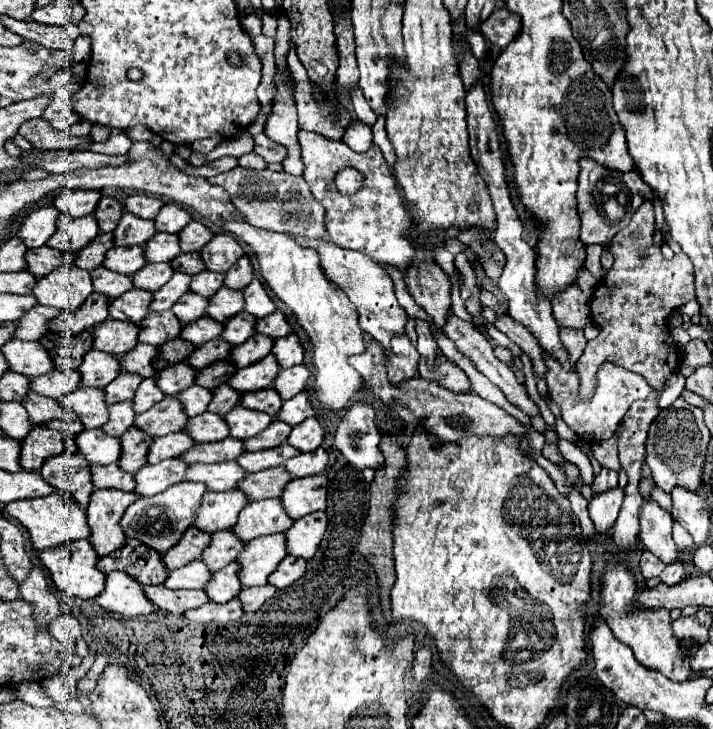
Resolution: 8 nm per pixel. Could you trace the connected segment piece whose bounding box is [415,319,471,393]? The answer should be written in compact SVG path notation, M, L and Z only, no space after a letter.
M415 319L415 331L419 335L417 351L421 355L419 375L427 381L437 381L439 385L451 389L453 393L469 393L467 375L449 359L439 353L437 341L429 329L429 323L423 319Z

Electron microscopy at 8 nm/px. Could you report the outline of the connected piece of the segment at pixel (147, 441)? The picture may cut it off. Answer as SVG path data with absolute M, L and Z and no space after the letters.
M129 427L121 437L121 459L119 467L135 473L139 467L147 465L147 453L149 445L153 443L153 437L145 431L137 431L137 427Z

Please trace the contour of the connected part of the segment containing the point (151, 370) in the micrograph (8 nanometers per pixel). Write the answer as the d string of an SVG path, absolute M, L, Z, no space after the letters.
M139 343L135 349L131 349L127 355L121 357L121 371L137 373L141 377L153 377L155 375L155 361L157 347L149 343Z

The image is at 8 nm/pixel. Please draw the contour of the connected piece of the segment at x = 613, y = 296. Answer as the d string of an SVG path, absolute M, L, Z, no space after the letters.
M645 201L631 217L629 225L621 229L609 243L609 251L613 253L615 263L607 277L597 285L591 299L593 323L599 325L601 333L587 343L583 355L577 361L577 371L581 377L581 399L587 399L593 393L595 373L605 361L643 375L657 391L663 389L667 375L679 367L681 351L671 339L665 321L671 311L695 299L693 265L683 253L675 255L673 259L665 259L661 249L653 245L651 237L635 239L635 235L653 233L653 203Z

